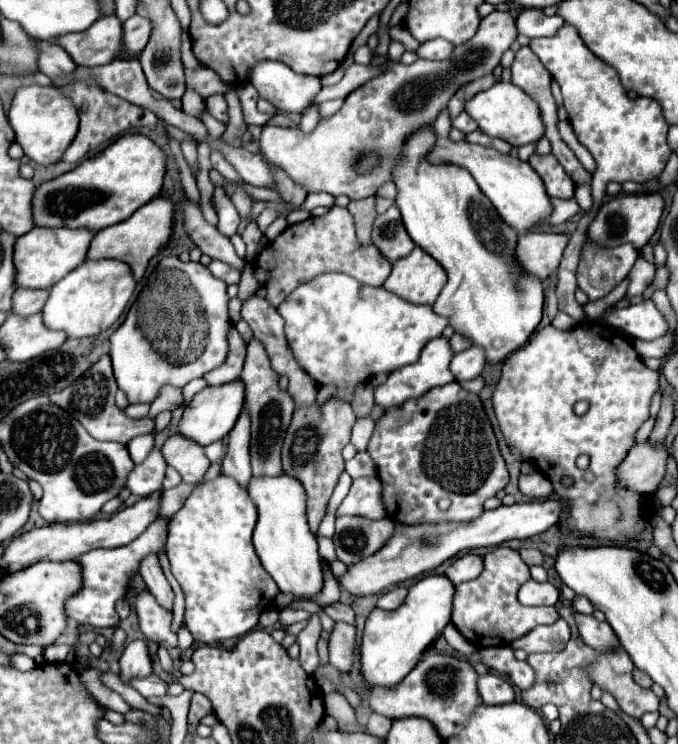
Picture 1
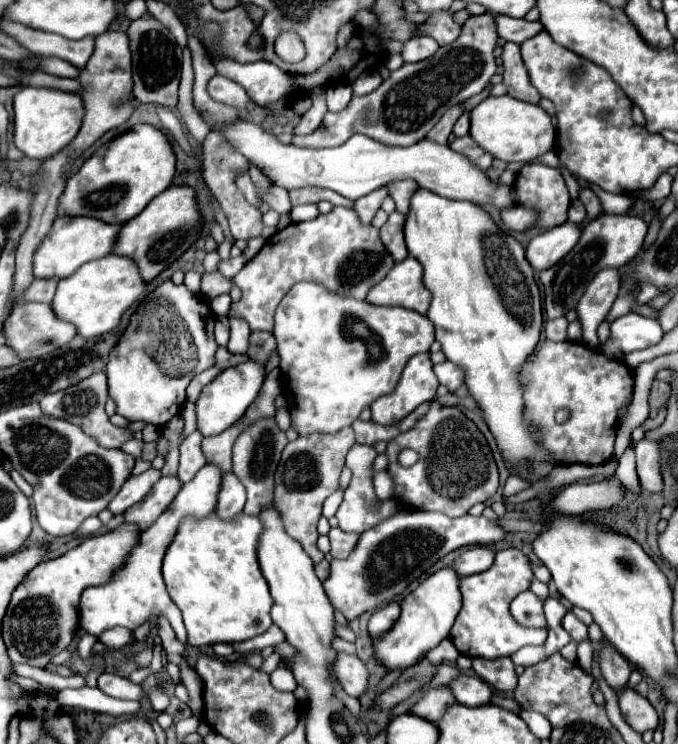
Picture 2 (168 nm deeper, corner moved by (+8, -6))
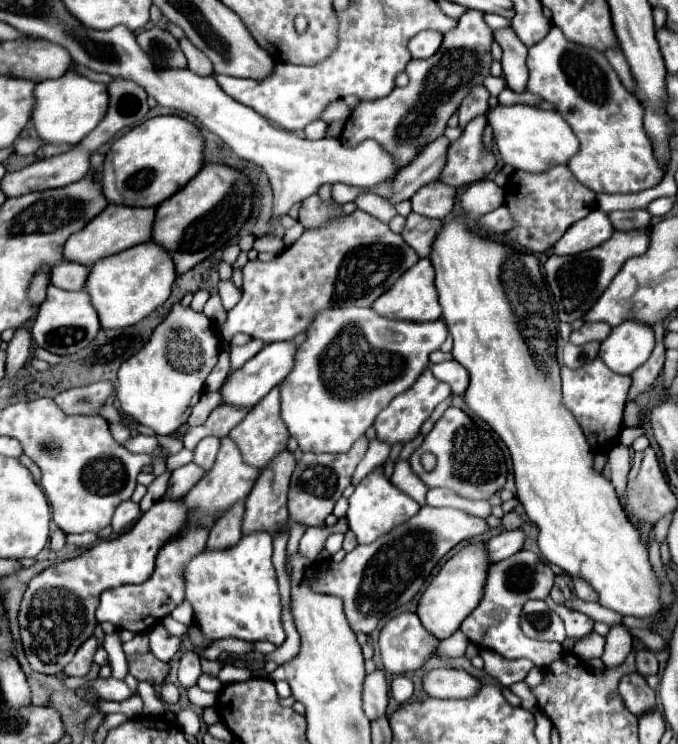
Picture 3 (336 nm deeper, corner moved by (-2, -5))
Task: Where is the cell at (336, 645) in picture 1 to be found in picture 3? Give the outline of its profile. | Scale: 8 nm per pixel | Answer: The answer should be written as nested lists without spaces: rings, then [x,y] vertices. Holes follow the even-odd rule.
[[[383,670],[369,672],[363,682],[363,710],[369,720],[385,716],[387,708],[387,682]]]

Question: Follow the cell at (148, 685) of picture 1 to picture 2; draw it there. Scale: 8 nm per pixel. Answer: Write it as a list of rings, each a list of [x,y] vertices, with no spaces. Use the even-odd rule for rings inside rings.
[[[115,673],[101,675],[101,691],[109,697],[115,697],[115,699],[135,699],[135,701],[139,701],[143,697],[141,685],[135,685],[127,677],[121,677],[121,675],[115,675]]]

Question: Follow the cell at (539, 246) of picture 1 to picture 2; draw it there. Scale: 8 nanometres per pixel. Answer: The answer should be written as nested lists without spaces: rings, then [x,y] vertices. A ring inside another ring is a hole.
[[[565,221],[559,227],[547,229],[533,237],[527,247],[527,261],[535,271],[553,267],[565,253],[569,253],[581,239],[581,225]]]

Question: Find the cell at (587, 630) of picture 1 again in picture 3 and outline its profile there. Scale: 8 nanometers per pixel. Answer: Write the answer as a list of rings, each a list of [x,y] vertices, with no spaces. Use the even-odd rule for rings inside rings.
[[[637,672],[633,674],[627,674],[625,678],[621,678],[619,682],[619,694],[623,696],[627,708],[631,712],[635,712],[637,716],[647,712],[647,710],[653,710],[657,706],[657,696],[655,696],[655,690],[647,686],[645,678]]]

